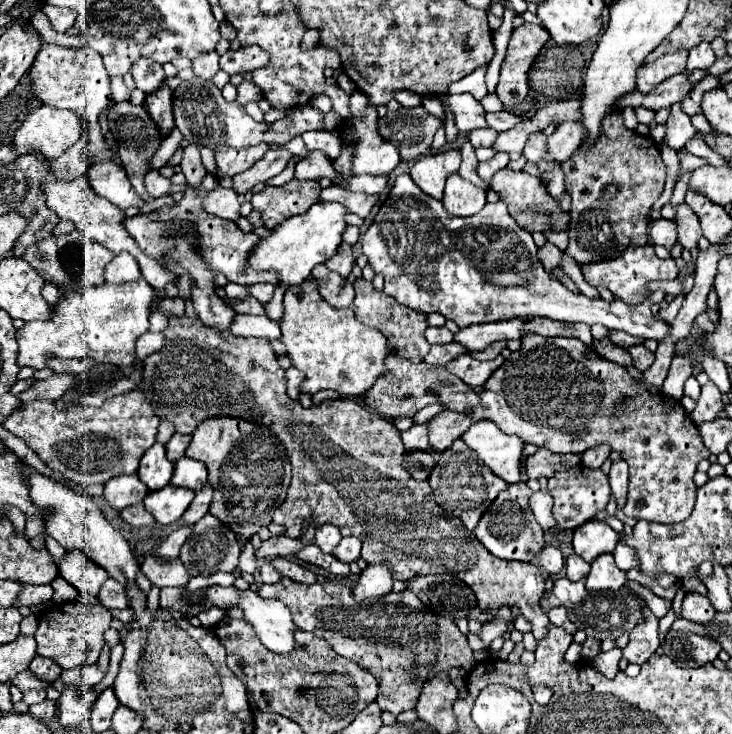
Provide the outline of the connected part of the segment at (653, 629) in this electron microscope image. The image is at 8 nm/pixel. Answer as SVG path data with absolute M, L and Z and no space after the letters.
M623 586L619 592L635 598L635 600L639 600L639 602L643 602L643 604L641 604L641 608L643 608L643 624L637 624L637 626L633 628L633 632L631 632L631 642L629 642L629 646L623 650L623 656L625 656L629 662L633 662L633 664L643 664L643 662L647 662L649 656L659 648L659 632L657 632L657 630L659 630L659 618L649 610L649 606L645 604L645 600L643 600L641 596L637 596L631 588Z

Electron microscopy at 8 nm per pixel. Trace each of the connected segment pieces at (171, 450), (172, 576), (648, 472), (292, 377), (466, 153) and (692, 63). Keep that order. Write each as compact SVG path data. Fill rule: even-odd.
M175 432L175 434L171 436L171 440L165 444L165 448L167 448L167 458L169 458L171 462L177 462L179 458L183 458L189 442L191 442L191 436L185 436L185 434L177 434L177 432Z
M149 554L141 562L141 572L149 578L153 586L159 586L159 588L165 588L165 586L183 588L191 580L189 572L183 568L183 562L179 558L167 560L167 558Z
M525 334L521 342L525 342L525 348L513 352L505 360L505 364L491 374L491 378L483 386L481 404L469 416L443 410L427 422L429 450L443 452L477 420L493 420L505 434L515 434L529 444L537 444L559 454L581 454L591 446L609 444L613 450L619 450L623 454L623 460L629 464L629 494L627 504L623 506L625 516L661 524L683 522L691 514L695 504L695 468L711 454L707 452L697 426L683 410L683 406L677 400L669 402L667 396L653 396L647 388L639 388L621 364L601 358L579 338L547 338L539 334ZM619 396L631 396L631 400L623 404L623 408L619 408L617 416L613 416Z
M289 368L287 372L287 394L293 398L293 400L299 400L301 392L299 392L299 386L303 382L303 374L297 370L297 368Z
M465 142L461 146L461 154L463 154L463 162L461 162L461 168L459 168L459 174L465 176L467 180L471 180L475 186L481 186L487 190L487 186L483 184L483 180L479 180L479 174L477 174L477 156L475 156L475 148L471 146L471 142Z
M703 42L703 44L699 44L699 46L695 46L695 48L689 50L687 70L695 70L695 68L705 70L705 68L709 68L713 62L715 62L715 54L713 54L713 50L711 50L711 44L709 44L709 42Z

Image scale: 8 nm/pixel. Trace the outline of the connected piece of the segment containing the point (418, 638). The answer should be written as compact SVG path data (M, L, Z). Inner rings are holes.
M281 578L275 584L261 584L259 596L281 600L291 610L297 628L327 640L339 656L367 668L379 682L377 704L395 716L415 708L423 684L437 672L475 666L473 650L457 624L425 608L409 590L391 592L379 600L355 600L351 586L335 580L309 586Z

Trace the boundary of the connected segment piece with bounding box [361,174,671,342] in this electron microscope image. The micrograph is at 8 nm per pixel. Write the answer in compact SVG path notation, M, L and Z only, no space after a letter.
M401 174L395 178L387 200L381 204L379 212L375 214L373 224L361 236L361 248L375 274L383 274L385 278L383 292L387 296L423 314L441 312L447 320L453 320L459 328L467 328L479 322L515 318L515 316L543 316L563 322L565 320L585 322L589 326L603 324L611 330L623 330L635 338L643 340L653 338L657 342L665 340L671 334L671 326L651 312L651 306L665 298L665 292L651 292L647 300L639 304L627 304L619 298L615 298L613 302L605 302L601 298L593 300L583 294L573 294L543 270L531 234L519 228L517 222L509 216L507 204L503 204L501 200L495 204L485 204L481 214L475 216L465 216L465 218L447 216L443 202L425 196L425 192L417 188L417 184L411 180L409 174Z

